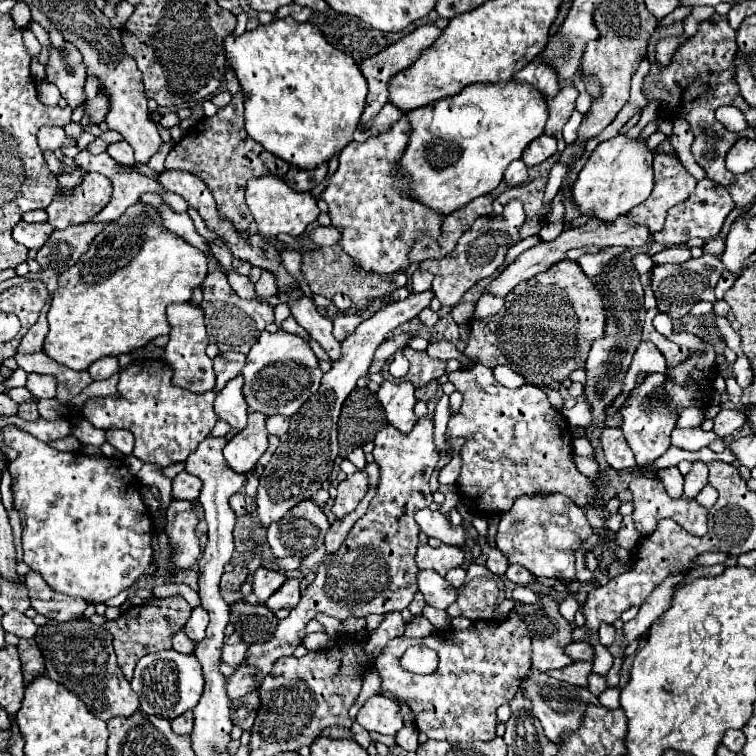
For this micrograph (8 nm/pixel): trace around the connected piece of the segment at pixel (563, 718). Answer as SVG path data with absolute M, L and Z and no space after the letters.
M532 669L530 675L526 679L522 679L520 689L522 689L524 697L532 703L532 707L530 707L532 715L542 723L546 737L550 741L554 741L554 743L558 743L558 739L560 739L560 735L564 731L576 729L580 725L584 709L586 709L588 703L598 703L598 697L592 695L588 689L584 689L584 687L572 687L572 685L564 687L558 681L554 681L550 675L546 675L546 673L538 671L538 669Z

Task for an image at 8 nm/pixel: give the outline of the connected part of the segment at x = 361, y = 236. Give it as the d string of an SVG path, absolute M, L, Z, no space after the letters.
M402 117L384 135L364 143L352 141L352 145L340 153L338 171L322 193L322 199L330 207L332 225L340 231L338 245L364 269L374 273L396 273L406 269L406 253L416 239L416 233L422 231L432 237L440 233L442 217L428 213L424 205L416 205L416 201L408 201L408 197L400 197L400 193L392 189L392 169L404 151L408 133L410 125L406 117Z

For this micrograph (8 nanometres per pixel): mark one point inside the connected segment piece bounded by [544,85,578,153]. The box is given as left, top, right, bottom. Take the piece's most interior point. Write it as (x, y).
(560, 108)

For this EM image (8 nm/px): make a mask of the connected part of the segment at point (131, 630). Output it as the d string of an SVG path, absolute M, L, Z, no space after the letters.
M173 596L160 600L149 600L144 605L136 605L130 611L122 613L116 621L106 621L104 627L114 635L114 651L118 657L118 667L122 669L124 677L130 681L132 671L140 657L148 653L156 653L162 649L172 647L172 633L182 629L182 625L190 617L191 606L181 596Z

